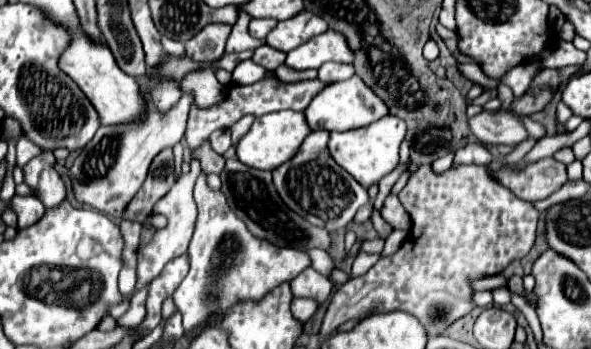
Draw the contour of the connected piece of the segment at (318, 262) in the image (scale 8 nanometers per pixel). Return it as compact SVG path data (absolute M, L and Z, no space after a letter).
M309 249L307 253L310 255L311 267L313 266L316 271L329 278L331 269L334 267L334 262L329 253L321 249Z

